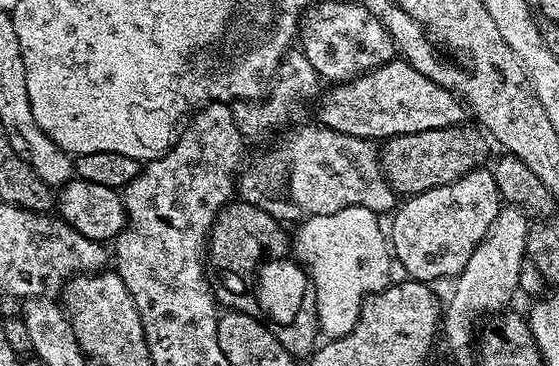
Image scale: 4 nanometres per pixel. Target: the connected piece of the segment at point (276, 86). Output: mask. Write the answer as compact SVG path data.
M290 48L277 67L268 94L261 103L236 99L230 103L232 117L242 139L255 140L273 128L298 123L303 117L307 103L318 99L321 89L321 79L311 62L307 61L304 52L299 48Z

